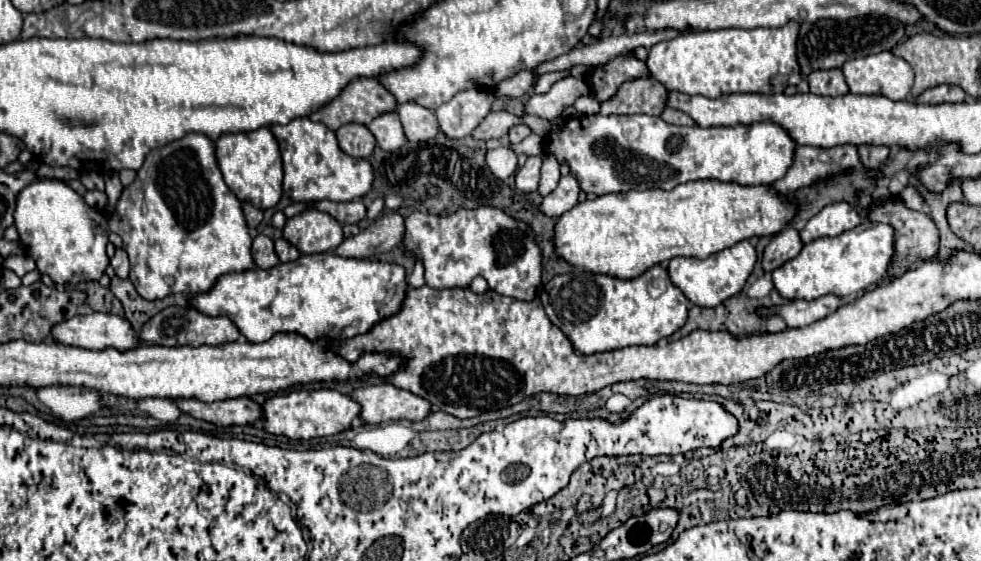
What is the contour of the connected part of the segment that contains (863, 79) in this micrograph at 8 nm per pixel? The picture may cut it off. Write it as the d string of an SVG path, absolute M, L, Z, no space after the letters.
M880 51L876 55L850 59L842 65L842 73L844 73L844 79L850 87L850 93L860 93L860 95L880 93L880 95L886 95L892 101L908 99L912 83L914 83L912 67L902 57L896 57L892 51Z

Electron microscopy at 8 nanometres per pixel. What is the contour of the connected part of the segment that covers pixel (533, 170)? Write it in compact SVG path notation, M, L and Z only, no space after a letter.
M542 155L536 157L528 157L526 165L520 167L514 175L516 181L516 189L522 193L532 193L538 189L538 181L540 181L540 167L542 167Z

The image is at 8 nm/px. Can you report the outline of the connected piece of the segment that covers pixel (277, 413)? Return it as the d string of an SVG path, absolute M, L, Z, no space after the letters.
M334 389L314 391L290 391L286 395L274 395L264 403L264 429L274 435L286 435L290 439L312 439L336 435L350 429L354 417L360 415L360 403L350 395Z

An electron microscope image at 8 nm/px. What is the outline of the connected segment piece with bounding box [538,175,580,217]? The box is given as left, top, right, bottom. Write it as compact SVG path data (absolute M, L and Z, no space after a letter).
M566 175L558 181L558 187L542 199L538 209L548 217L558 217L558 215L570 211L570 207L574 207L578 203L578 193L580 193L580 187L578 187L576 179L572 175Z

